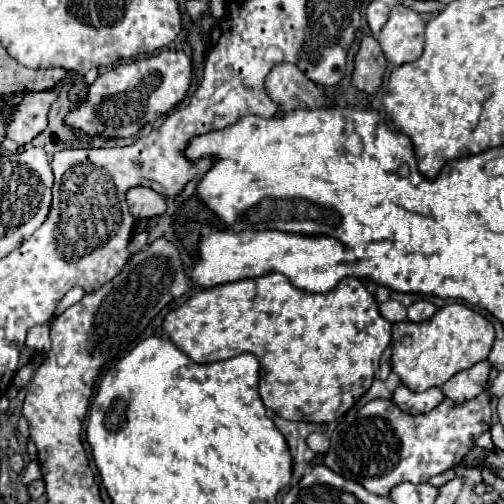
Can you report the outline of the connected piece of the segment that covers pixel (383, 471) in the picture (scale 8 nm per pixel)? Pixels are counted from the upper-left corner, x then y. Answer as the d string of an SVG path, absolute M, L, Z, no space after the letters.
M488 390L462 404L446 398L434 410L416 416L402 412L392 400L386 398L370 400L362 408L358 410L352 408L340 418L336 430L332 432L332 444L324 456L324 464L336 474L344 476L346 480L360 482L368 492L374 492L378 496L388 496L390 490L400 482L414 482L414 484L428 482L432 476L458 466L464 460L464 456L468 456L468 452L474 448L476 438L490 428L492 420L490 400L492 396Z

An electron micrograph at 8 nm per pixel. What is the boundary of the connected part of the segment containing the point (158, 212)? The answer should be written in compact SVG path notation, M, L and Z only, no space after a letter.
M130 188L126 192L126 202L130 206L130 212L136 220L140 218L152 218L162 216L166 212L166 200L152 188Z

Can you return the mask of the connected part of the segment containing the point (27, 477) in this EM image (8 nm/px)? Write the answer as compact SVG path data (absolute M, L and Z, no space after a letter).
M37 460L31 461L25 468L22 474L22 483L28 486L35 480L41 479L42 473L40 470L40 464Z

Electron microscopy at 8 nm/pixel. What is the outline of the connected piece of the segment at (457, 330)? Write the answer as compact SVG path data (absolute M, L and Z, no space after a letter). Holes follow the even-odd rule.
M454 302L440 308L432 316L432 320L424 320L420 324L410 320L392 324L392 342L390 342L392 370L412 392L424 392L432 386L440 388L460 370L466 370L476 362L486 360L492 342L494 342L494 324L486 316L468 308L466 304ZM406 336L410 336L410 344L404 344Z

